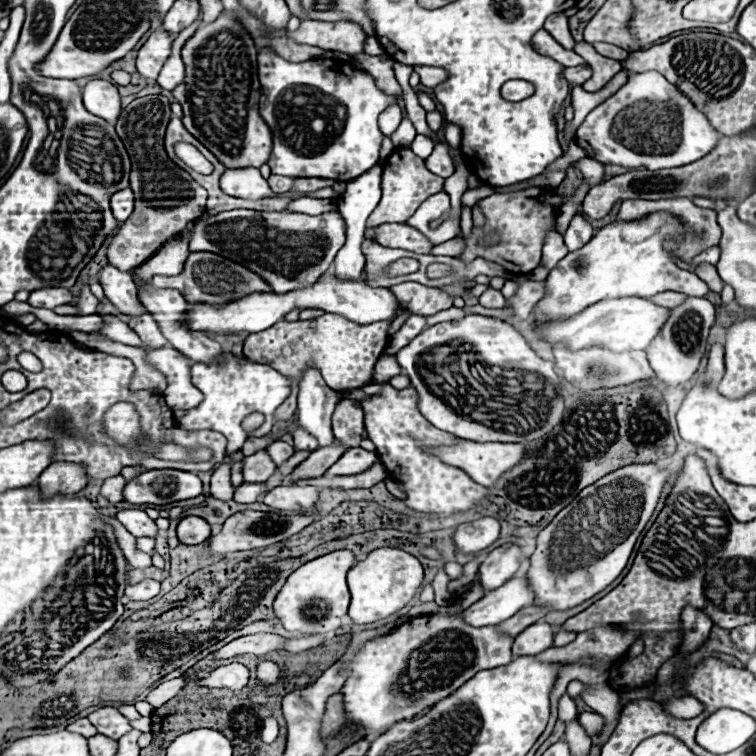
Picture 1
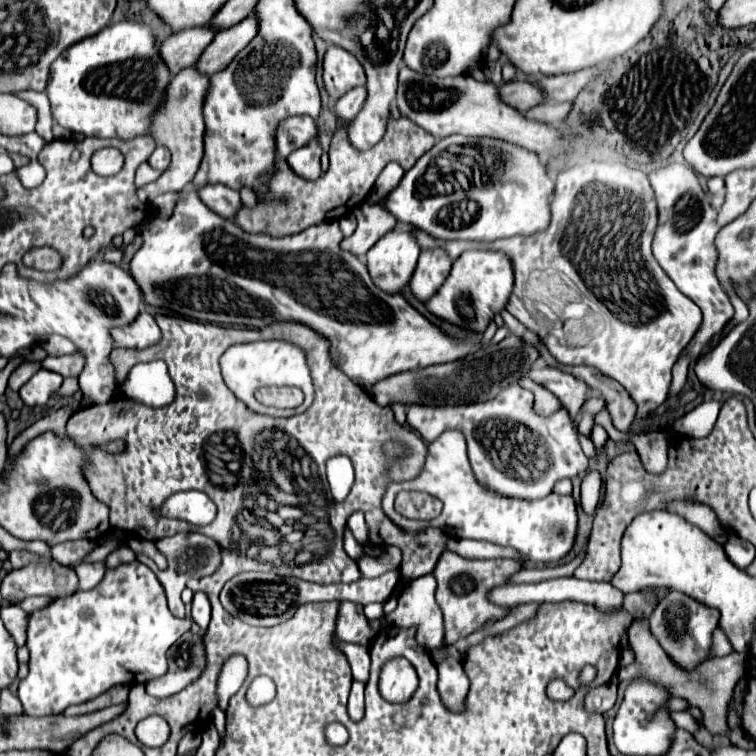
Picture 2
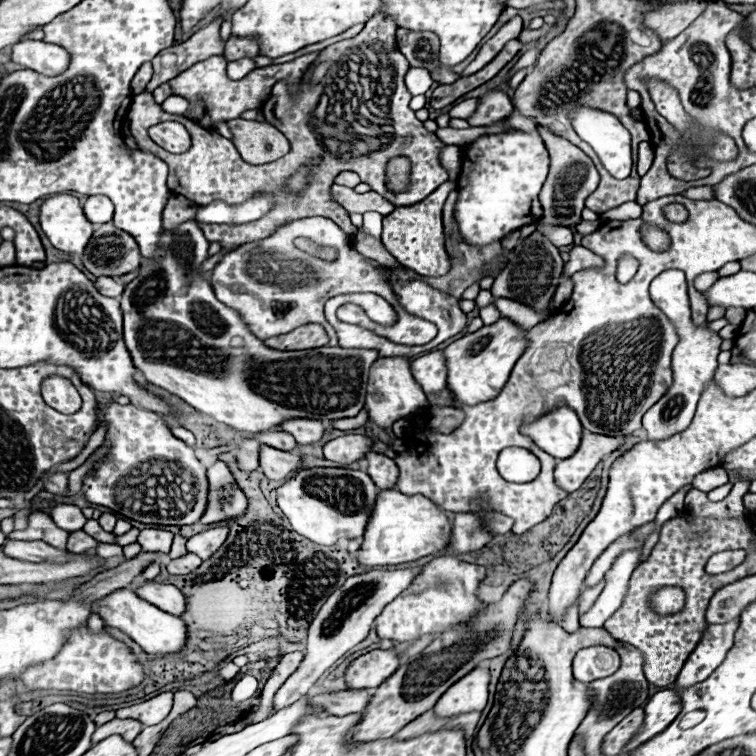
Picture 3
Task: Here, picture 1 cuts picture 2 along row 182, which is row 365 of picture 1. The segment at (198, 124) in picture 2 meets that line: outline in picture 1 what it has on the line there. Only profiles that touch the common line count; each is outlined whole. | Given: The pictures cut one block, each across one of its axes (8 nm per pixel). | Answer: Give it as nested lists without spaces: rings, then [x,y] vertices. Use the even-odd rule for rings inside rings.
[[[158,348],[158,352],[146,350],[146,362],[168,376],[164,398],[172,410],[190,410],[202,402],[202,392],[190,384],[192,362],[186,356],[174,352],[174,348]]]

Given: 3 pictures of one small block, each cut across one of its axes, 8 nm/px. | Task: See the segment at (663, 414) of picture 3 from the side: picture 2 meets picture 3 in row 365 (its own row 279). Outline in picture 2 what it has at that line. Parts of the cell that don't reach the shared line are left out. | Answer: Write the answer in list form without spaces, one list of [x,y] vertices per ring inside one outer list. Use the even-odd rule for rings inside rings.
[[[672,162],[666,166],[660,166],[648,174],[650,184],[656,192],[658,202],[658,228],[654,236],[654,256],[658,264],[664,268],[664,272],[672,278],[672,282],[702,310],[704,320],[694,336],[694,340],[688,346],[688,354],[692,360],[698,358],[702,346],[716,334],[724,324],[734,316],[734,308],[724,294],[722,286],[716,278],[716,262],[718,262],[718,250],[714,246],[714,238],[720,230],[716,224],[718,210],[712,208],[712,204],[706,198],[706,192],[702,190],[696,172],[688,164]]]

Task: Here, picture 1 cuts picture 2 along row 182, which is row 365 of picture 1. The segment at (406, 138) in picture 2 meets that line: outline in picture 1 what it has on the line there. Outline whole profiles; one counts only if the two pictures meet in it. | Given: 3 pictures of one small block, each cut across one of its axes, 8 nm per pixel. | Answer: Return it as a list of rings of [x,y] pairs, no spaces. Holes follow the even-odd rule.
[[[330,313],[314,320],[278,322],[274,324],[274,328],[268,328],[266,332],[256,332],[254,336],[248,336],[244,342],[244,356],[258,364],[266,364],[268,360],[272,368],[292,378],[290,396],[282,406],[276,408],[276,420],[290,420],[296,414],[298,382],[302,380],[302,372],[306,372],[306,368],[318,368],[332,390],[354,390],[368,386],[372,382],[374,364],[386,348],[388,326],[390,322],[360,326]]]

